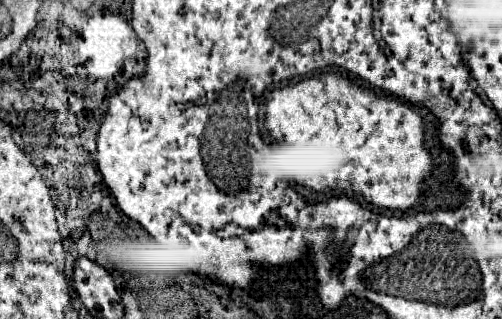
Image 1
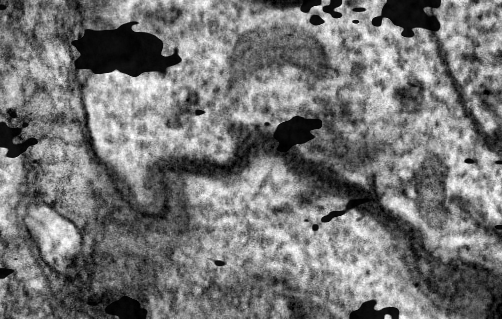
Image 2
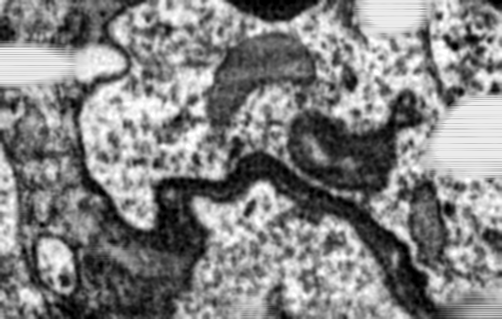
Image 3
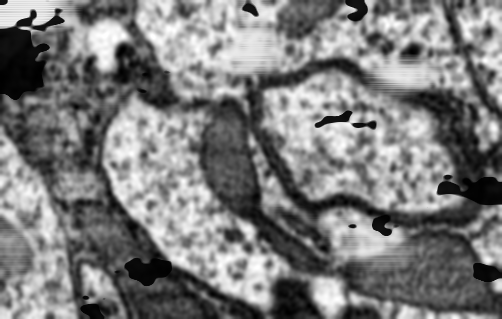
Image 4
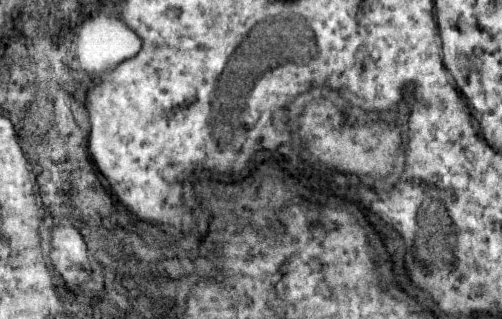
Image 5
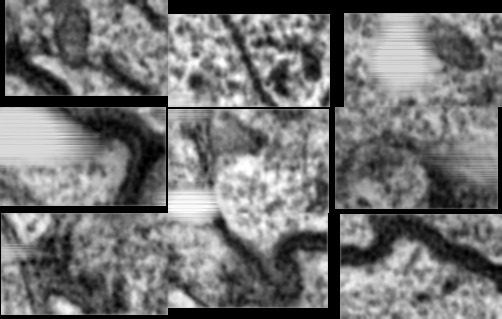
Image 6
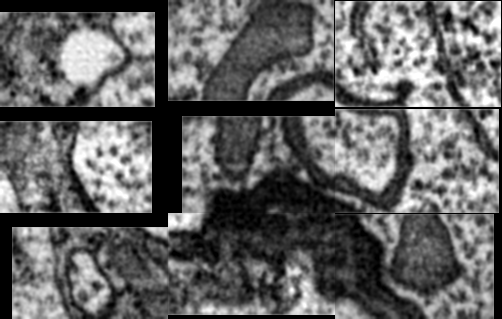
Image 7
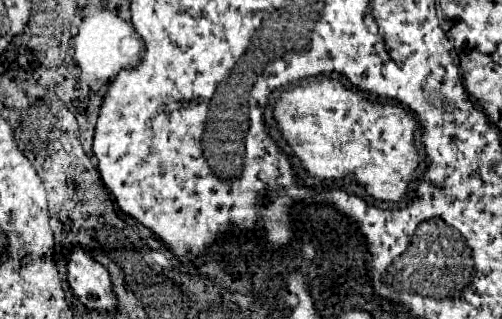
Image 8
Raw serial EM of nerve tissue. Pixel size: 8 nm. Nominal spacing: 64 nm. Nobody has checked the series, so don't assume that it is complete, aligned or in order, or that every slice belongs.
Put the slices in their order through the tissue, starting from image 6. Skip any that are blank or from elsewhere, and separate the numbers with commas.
6, 2, 3, 5, 7, 8, 1, 4

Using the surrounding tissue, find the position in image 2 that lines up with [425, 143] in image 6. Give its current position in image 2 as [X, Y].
[286, 274]

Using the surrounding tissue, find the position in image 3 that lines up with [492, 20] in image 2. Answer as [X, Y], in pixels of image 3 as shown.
[482, 31]

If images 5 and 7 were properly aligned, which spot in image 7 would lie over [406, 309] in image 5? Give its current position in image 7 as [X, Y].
[394, 311]

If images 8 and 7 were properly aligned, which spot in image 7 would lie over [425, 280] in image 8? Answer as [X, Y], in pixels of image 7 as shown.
[413, 282]

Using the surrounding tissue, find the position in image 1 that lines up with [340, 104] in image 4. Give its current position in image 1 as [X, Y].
[340, 104]

